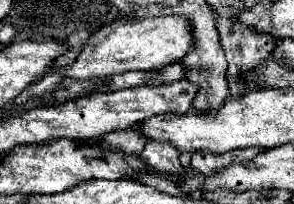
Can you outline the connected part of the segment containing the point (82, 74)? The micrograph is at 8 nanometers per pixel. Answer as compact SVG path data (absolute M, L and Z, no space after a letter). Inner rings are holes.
M162 16L162 18L146 18L146 20L116 20L108 26L96 30L88 42L84 44L78 58L68 66L52 64L50 70L60 76L70 76L72 80L90 80L104 78L112 74L122 74L130 70L158 70L166 66L166 62L182 60L186 52L192 50L192 34L190 26L186 26L186 18L178 16Z

